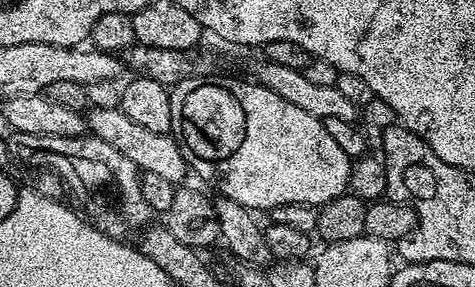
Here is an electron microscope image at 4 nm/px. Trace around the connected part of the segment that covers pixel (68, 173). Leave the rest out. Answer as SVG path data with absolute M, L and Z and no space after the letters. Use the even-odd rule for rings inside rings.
M92 134L76 136L76 143L81 152L71 154L61 161L55 158L53 152L48 151L39 159L40 163L60 176L62 181L69 182L69 179L73 179L75 183L81 184L83 191L93 195L88 215L93 227L104 236L116 237L121 234L117 232L144 229L150 223L151 213L143 194L142 173L135 162L131 162L126 155L119 154L119 150L115 150L110 143L103 142L102 138Z

